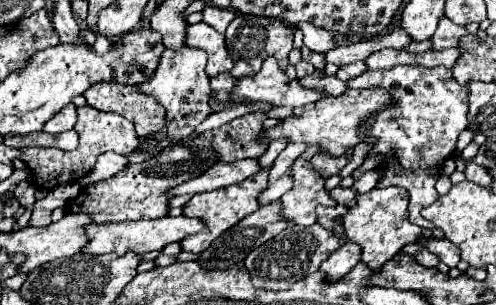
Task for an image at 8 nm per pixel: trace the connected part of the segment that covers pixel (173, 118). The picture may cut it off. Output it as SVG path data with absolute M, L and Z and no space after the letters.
M183 47L183 51L179 51L179 53L175 53L171 49L163 51L157 71L147 81L139 83L137 89L145 95L151 95L159 105L165 107L165 125L163 125L163 129L155 131L155 135L141 137L137 151L153 153L165 139L169 145L175 145L175 143L187 145L189 143L189 137L195 131L195 127L211 113L211 107L209 107L211 87L209 87L209 77L205 73L205 63L207 63L207 53L201 49Z

